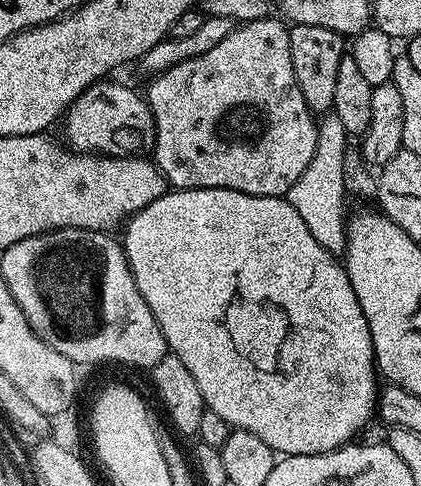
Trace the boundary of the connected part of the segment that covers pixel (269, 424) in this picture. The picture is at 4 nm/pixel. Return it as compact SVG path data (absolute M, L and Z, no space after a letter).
M230 188L169 190L166 191L164 196L160 196L155 202L151 202L146 208L139 210L135 215L129 217L127 223L124 225L124 232L125 240L123 239L123 247L125 249L125 257L129 263L131 274L135 278L135 286L139 286L139 294L143 294L147 306L151 306L151 314L155 314L155 318L165 335L168 351L172 355L178 356L183 362L183 366L187 366L187 370L191 370L191 375L195 377L195 383L199 385L199 394L203 394L203 398L205 399L206 409L219 414L219 418L223 418L223 422L227 422L230 429L242 428L251 434L256 434L257 437L263 438L263 442L267 442L267 446L275 454L298 456L299 454L323 454L324 452L340 448L347 440L345 432L357 432L369 419L374 419L379 395L379 383L377 384L379 373L376 363L373 361L373 343L371 342L371 330L367 326L367 318L359 306L359 298L355 298L355 290L351 286L349 276L345 272L344 263L334 253L329 252L323 246L319 246L319 242L315 242L311 230L307 230L307 225L303 222L303 218L299 218L299 213L295 210L295 206L291 206L288 199L280 196L252 196L251 194L243 194L239 190L231 190Z

